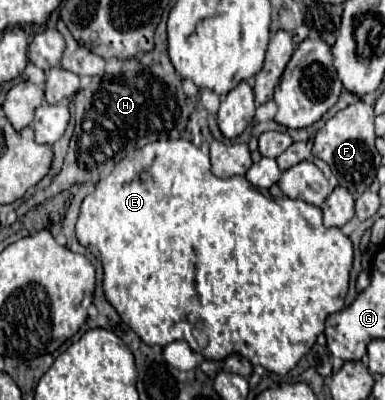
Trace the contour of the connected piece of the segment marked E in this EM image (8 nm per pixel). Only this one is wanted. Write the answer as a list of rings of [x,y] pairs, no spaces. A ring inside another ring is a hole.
[[[186,139],[178,141],[154,141],[144,145],[134,159],[122,161],[108,177],[96,183],[94,193],[90,193],[80,209],[80,217],[76,223],[76,237],[80,245],[90,249],[90,253],[102,261],[104,267],[104,293],[112,307],[118,311],[122,321],[132,327],[146,345],[160,345],[166,347],[172,341],[184,339],[184,315],[188,319],[190,329],[200,329],[208,335],[208,345],[200,349],[206,359],[222,361],[226,355],[240,353],[252,365],[262,365],[266,371],[286,375],[296,363],[310,351],[316,343],[316,337],[324,331],[324,321],[330,313],[342,311],[344,299],[348,293],[348,279],[354,261],[354,249],[350,237],[346,237],[338,227],[326,229],[322,225],[322,211],[310,203],[300,199],[282,198],[282,203],[274,201],[272,197],[262,193],[260,189],[252,187],[246,177],[230,177],[220,179],[214,177],[210,171],[210,159],[198,147],[194,147]]]

